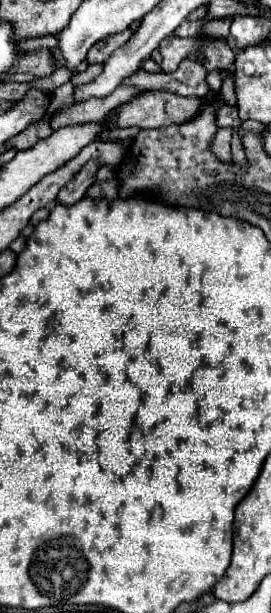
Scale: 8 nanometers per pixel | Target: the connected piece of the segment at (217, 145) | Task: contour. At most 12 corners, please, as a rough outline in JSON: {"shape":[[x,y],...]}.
{"shape":[[220,128],[210,150],[220,160],[232,160],[230,140],[234,130]]}

